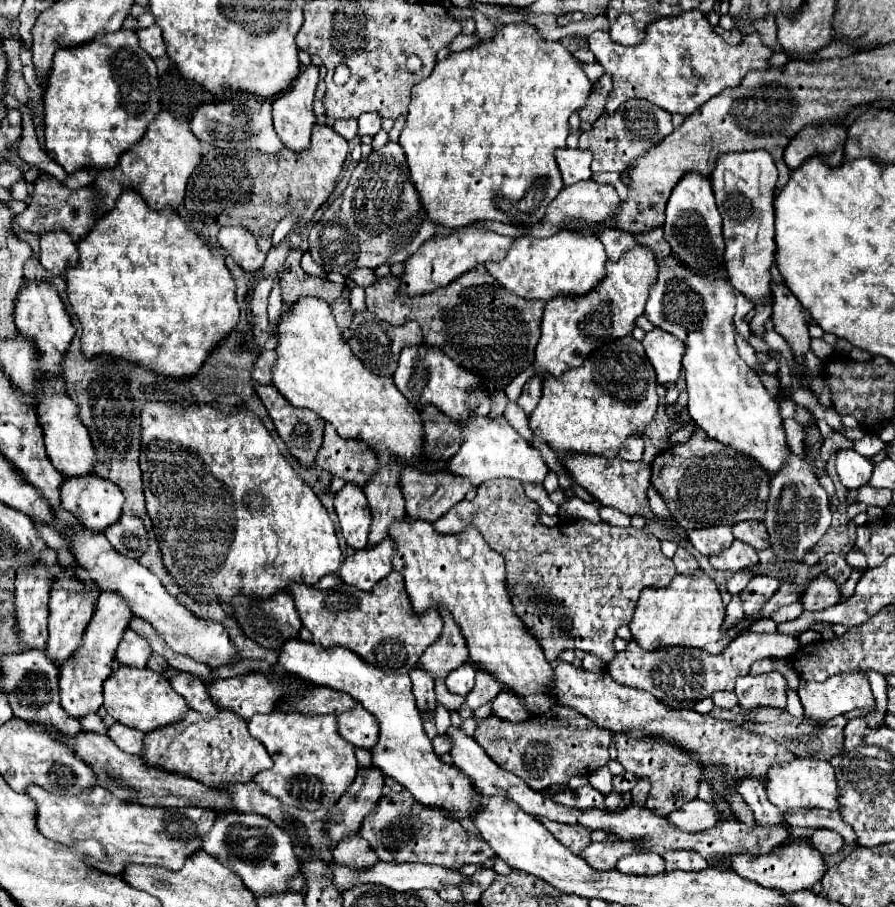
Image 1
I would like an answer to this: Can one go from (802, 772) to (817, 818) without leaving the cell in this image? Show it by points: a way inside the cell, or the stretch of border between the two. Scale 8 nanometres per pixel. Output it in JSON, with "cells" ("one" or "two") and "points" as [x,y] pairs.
{"cells":"two","points":[[783,814],[811,809],[826,809],[829,811],[839,812]]}

